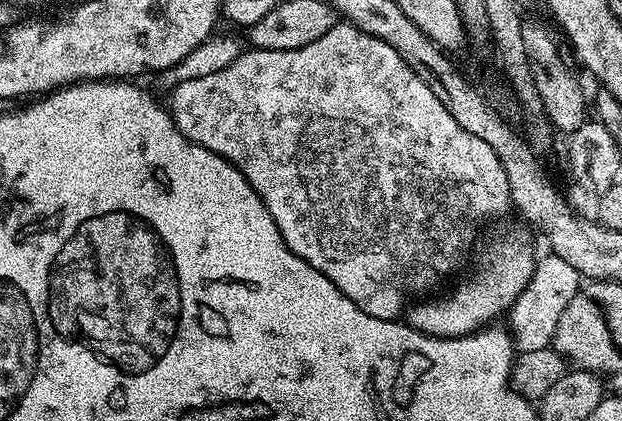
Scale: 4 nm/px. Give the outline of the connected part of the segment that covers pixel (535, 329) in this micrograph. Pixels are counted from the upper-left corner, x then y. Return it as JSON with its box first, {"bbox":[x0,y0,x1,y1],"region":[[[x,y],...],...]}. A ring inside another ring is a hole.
{"bbox":[509,253,582,352],"region":[[[545,253],[545,256],[540,256],[534,262],[531,281],[509,310],[511,334],[521,351],[535,352],[552,344],[559,317],[566,309],[567,301],[571,301],[571,297],[575,297],[575,293],[581,290],[582,286],[581,274],[571,269],[571,265],[567,265],[567,261],[558,255]]]}

